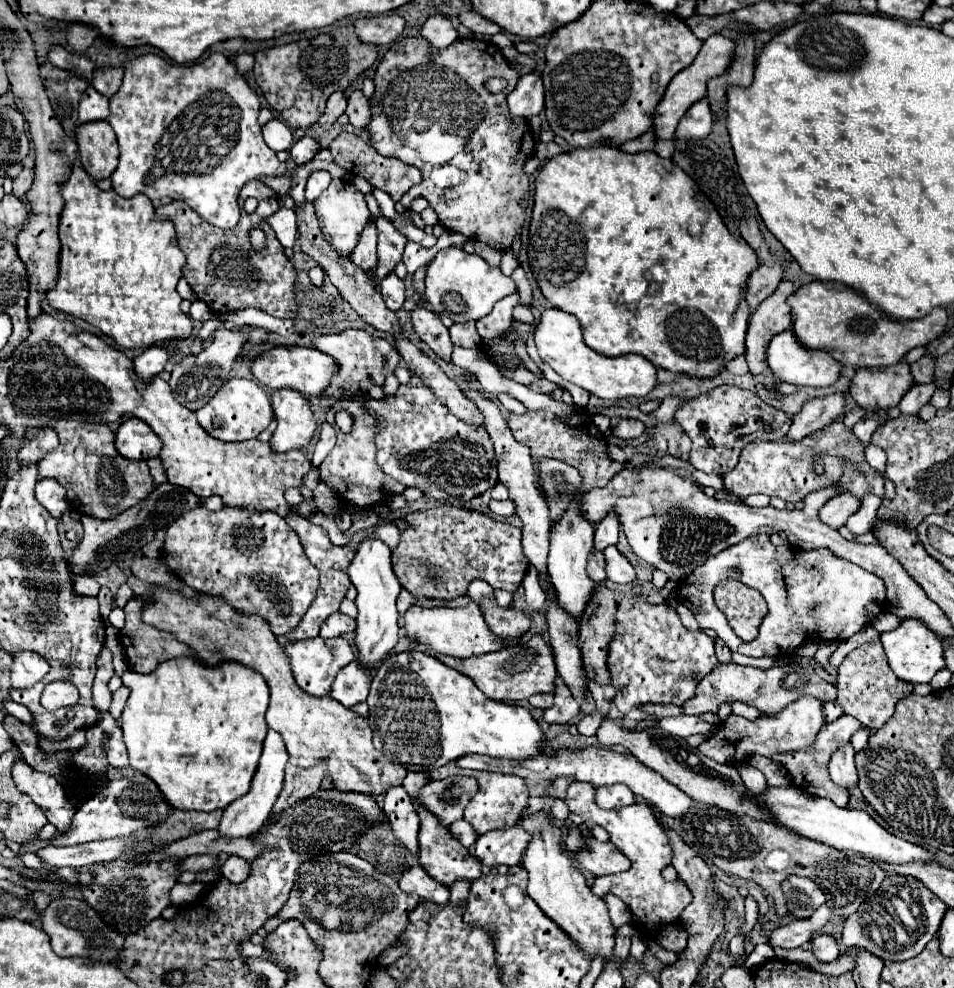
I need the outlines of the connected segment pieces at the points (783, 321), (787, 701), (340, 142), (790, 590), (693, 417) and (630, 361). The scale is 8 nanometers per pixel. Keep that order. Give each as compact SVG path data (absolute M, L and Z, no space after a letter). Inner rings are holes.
M783 279L779 287L767 299L763 299L763 303L759 303L757 311L749 319L749 329L745 339L745 359L753 375L759 375L759 373L767 375L765 385L771 391L775 391L777 381L765 363L765 351L773 335L791 327L791 309L785 303L785 299L791 293L793 293L793 283Z
M723 665L715 667L701 683L697 685L695 697L691 697L687 703L683 703L683 713L687 715L701 715L705 711L717 713L717 707L725 701L741 701L747 705L757 707L765 715L775 715L777 711L783 711L783 707L791 705L795 699L803 695L815 695L819 701L835 701L835 687L821 679L811 665L783 665L783 667L771 667L771 669L757 669L757 667L743 667L743 665Z
M347 131L339 133L339 137L331 141L331 155L339 167L365 177L373 187L389 193L393 201L399 201L401 195L405 195L413 185L421 183L421 171L417 167L409 167L407 163L403 163L401 159L395 159L395 157L379 155L367 141L363 141L355 133L347 133Z
M751 535L743 543L727 547L727 551L707 559L707 563L687 575L679 585L679 599L691 607L699 627L703 631L713 629L731 651L751 657L777 657L777 649L779 653L791 655L805 641L823 643L849 639L883 611L887 589L883 579L833 555L829 549L803 551L795 547L775 547L767 535ZM721 579L739 579L765 597L769 613L753 641L741 641L723 619L723 613L715 609L713 589Z
M729 385L715 387L713 391L707 391L697 399L685 401L675 411L675 421L693 441L689 457L693 467L705 473L717 473L721 477L737 465L739 453L747 443L755 439L781 439L791 427L791 417L787 413L767 405L751 391Z
M545 309L535 329L535 345L541 359L555 369L565 381L583 387L585 391L605 399L617 401L627 397L645 397L657 383L655 365L641 355L619 355L619 357L605 357L597 351L589 349L581 335L581 325L575 315L561 311L561 309Z

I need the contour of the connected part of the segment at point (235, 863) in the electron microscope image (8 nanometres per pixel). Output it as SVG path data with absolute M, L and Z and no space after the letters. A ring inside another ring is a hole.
M229 857L227 863L221 867L221 873L231 883L243 883L249 875L249 863L239 857Z

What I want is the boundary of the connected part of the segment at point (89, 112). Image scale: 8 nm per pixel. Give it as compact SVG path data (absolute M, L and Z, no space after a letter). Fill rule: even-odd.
M91 85L81 97L78 106L79 123L95 121L95 119L107 119L109 117L109 99L105 95L99 95Z

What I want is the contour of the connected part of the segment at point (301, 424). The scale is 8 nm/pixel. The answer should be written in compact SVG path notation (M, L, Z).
M279 389L271 397L271 403L277 419L277 429L269 441L273 451L305 449L317 429L309 401L293 389Z

